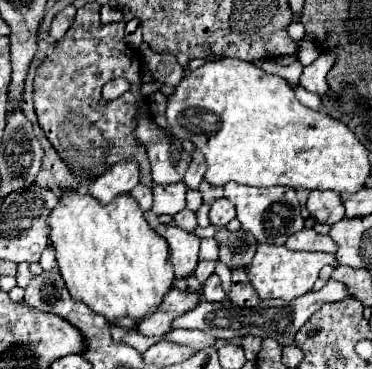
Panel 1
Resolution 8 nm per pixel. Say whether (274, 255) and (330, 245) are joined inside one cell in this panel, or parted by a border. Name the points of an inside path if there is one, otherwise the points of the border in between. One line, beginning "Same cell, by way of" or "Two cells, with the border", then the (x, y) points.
Two cells, with the border (285, 245), (286, 248), (289, 248), (293, 251), (312, 251), (335, 255)

